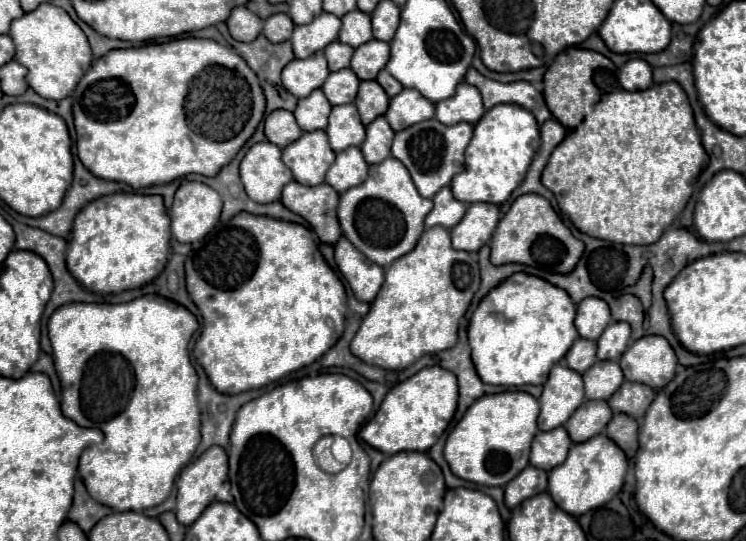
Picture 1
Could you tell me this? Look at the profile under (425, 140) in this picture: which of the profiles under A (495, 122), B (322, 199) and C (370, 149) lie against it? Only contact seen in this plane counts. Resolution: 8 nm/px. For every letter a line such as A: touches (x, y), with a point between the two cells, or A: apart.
A: touches (464, 157)
B: apart
C: touches (391, 144)

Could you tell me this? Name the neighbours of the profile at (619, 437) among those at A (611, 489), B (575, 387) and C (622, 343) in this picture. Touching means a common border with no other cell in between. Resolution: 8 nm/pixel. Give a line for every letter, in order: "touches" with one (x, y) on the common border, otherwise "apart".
A: touches (618, 447)
B: apart
C: apart

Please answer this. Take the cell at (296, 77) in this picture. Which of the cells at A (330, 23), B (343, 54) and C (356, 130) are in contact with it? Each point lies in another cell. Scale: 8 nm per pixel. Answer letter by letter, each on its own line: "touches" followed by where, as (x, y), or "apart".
A: touches (309, 56)
B: touches (326, 61)
C: apart

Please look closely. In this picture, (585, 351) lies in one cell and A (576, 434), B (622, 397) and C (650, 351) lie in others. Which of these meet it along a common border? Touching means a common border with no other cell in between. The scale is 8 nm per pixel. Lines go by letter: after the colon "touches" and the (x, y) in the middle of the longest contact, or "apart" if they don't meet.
A: apart
B: apart
C: apart

